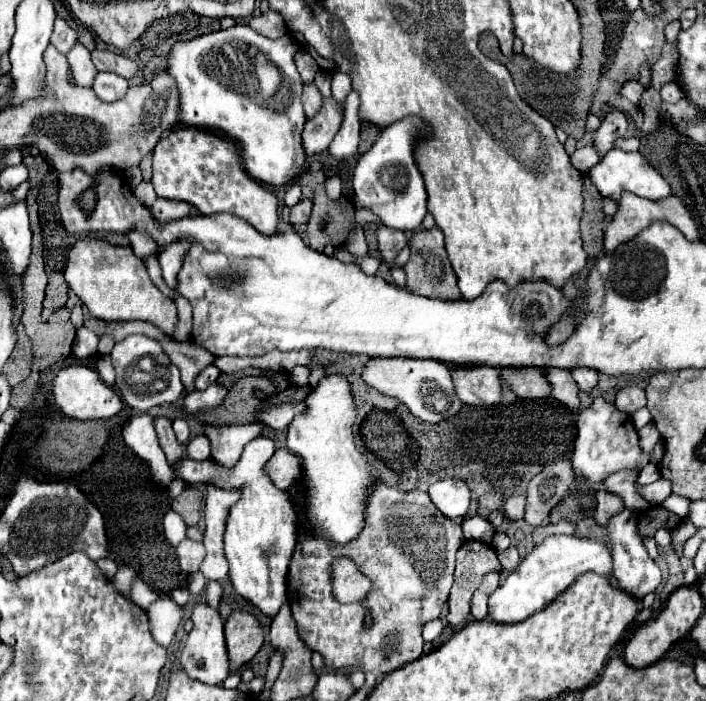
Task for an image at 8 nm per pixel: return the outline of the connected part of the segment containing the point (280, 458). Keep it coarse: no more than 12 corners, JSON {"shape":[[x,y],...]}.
{"shape":[[276,450],[265,469],[289,491],[301,479],[299,457]]}

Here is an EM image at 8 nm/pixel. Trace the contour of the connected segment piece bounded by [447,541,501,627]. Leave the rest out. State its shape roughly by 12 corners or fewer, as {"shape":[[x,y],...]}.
{"shape":[[465,541],[457,551],[447,623],[469,621],[471,597],[487,571],[501,571],[495,549]]}

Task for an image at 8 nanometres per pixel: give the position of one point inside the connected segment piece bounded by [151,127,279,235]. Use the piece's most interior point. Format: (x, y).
(193, 165)

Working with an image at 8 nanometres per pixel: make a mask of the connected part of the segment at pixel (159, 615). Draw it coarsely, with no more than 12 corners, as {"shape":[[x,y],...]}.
{"shape":[[159,597],[147,609],[153,637],[167,647],[179,627],[179,607]]}

